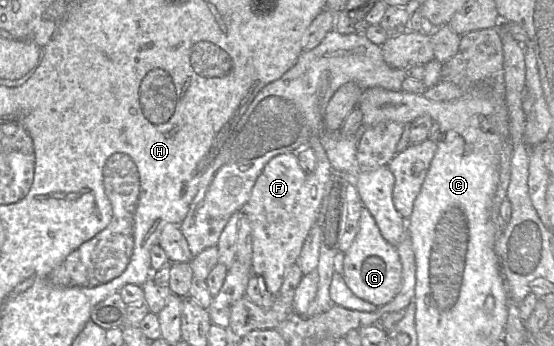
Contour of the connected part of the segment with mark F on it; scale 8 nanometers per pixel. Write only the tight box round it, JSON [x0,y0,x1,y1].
[242,136,332,296]

